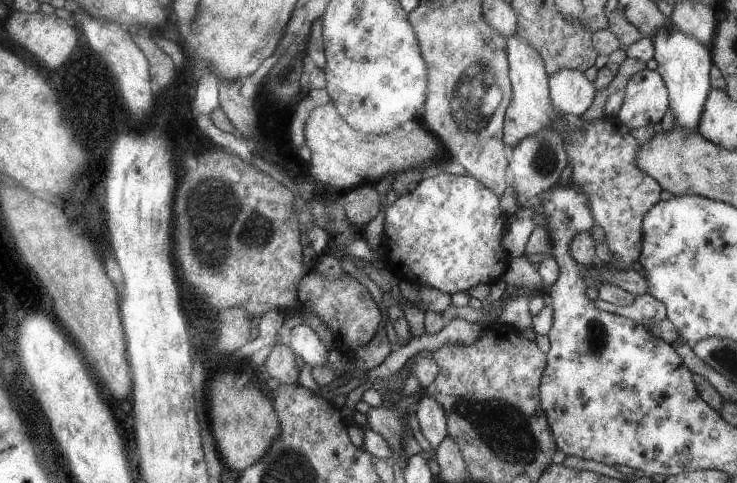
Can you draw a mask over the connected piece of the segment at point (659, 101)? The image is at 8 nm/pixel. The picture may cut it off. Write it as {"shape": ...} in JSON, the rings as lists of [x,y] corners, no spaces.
{"shape":[[[640,70],[628,80],[617,119],[631,131],[661,122],[670,105],[670,94],[662,75],[656,70]]]}

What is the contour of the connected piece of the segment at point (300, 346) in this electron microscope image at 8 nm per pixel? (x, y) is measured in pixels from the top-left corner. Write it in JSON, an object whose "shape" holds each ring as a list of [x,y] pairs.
{"shape":[[[301,322],[291,329],[288,346],[298,358],[302,358],[312,367],[328,364],[331,352],[326,349],[318,334],[308,324]]]}

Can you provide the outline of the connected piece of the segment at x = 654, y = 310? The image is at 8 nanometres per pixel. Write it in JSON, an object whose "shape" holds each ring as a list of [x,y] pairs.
{"shape":[[[651,294],[638,295],[635,302],[630,306],[616,306],[615,304],[610,304],[610,302],[598,299],[593,301],[593,303],[598,310],[630,318],[645,327],[654,326],[659,321],[667,318],[666,306]]]}

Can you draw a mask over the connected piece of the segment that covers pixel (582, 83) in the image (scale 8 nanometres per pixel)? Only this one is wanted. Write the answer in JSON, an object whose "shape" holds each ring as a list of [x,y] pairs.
{"shape":[[[564,68],[550,75],[551,101],[556,110],[581,117],[594,102],[596,88],[580,70]]]}

